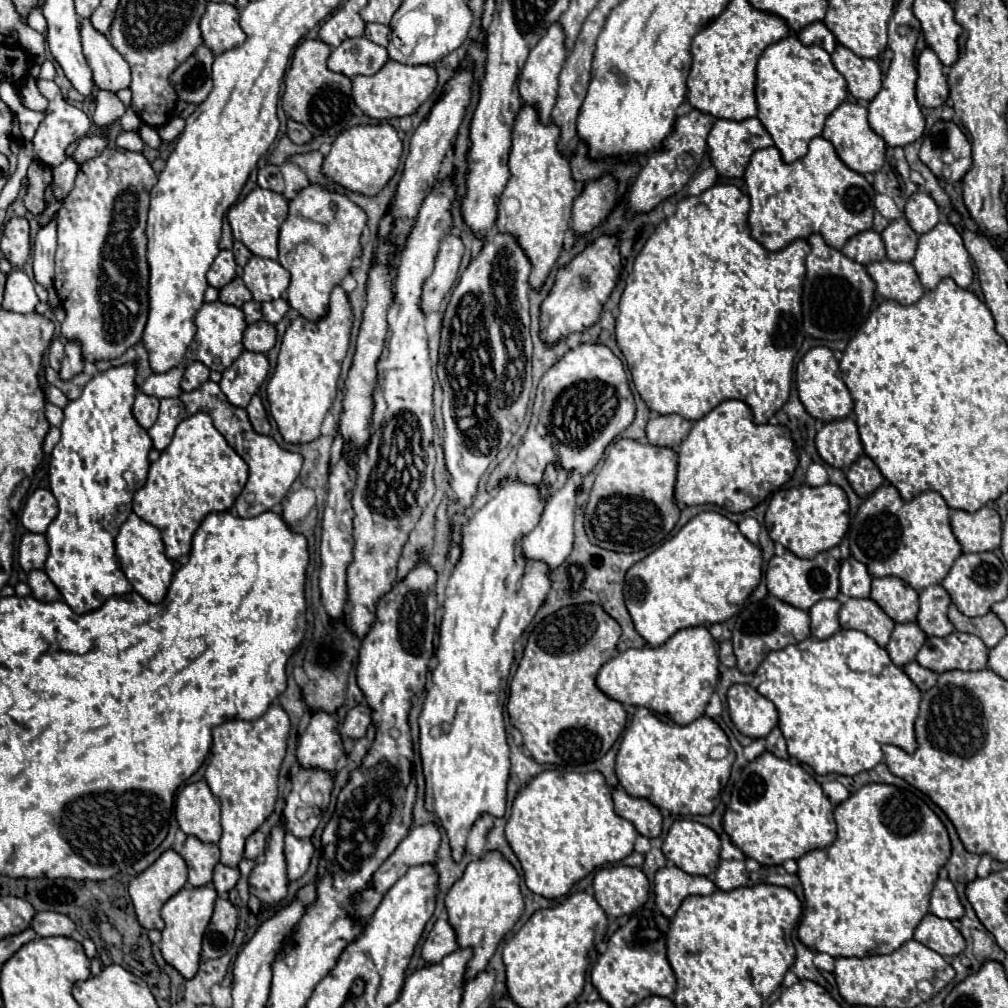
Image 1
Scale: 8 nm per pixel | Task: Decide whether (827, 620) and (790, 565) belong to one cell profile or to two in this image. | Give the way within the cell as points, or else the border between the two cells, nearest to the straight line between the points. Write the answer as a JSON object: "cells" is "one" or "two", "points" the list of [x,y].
{"cells":"two","points":[[809,611],[816,603],[818,603],[818,601],[821,601],[822,599],[840,598]]}

